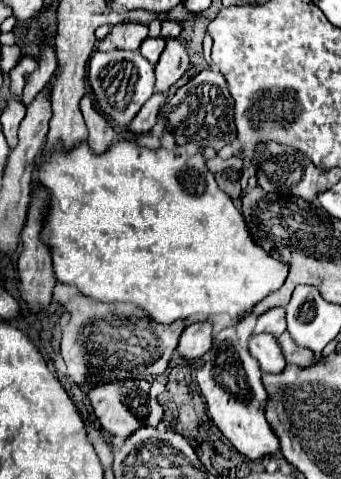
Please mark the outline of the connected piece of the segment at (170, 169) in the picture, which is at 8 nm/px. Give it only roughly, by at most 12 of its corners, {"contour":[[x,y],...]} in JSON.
{"contour":[[201,152],[37,158],[57,280],[161,324],[279,290]]}

